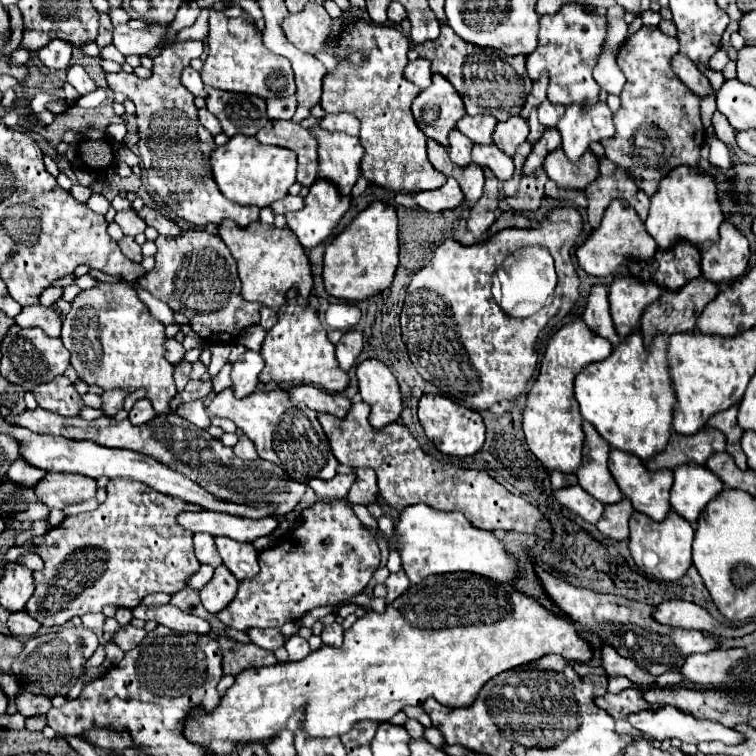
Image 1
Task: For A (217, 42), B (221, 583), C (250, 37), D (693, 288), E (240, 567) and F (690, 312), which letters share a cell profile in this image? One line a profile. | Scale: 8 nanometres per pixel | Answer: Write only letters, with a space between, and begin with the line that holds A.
A C
B
D F
E

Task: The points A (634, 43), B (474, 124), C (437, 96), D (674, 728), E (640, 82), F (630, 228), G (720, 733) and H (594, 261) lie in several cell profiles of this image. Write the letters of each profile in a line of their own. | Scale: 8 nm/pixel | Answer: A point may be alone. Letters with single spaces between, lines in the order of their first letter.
A E
B
C
D G
F H

